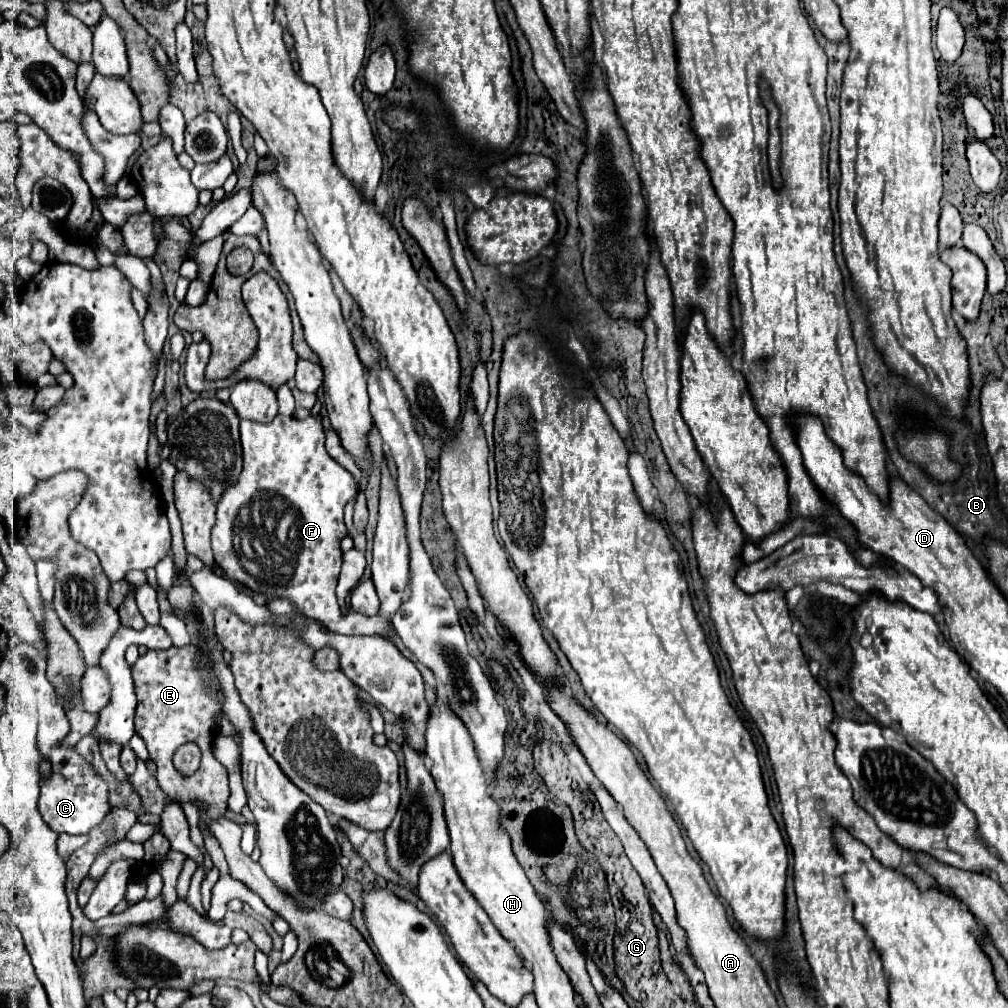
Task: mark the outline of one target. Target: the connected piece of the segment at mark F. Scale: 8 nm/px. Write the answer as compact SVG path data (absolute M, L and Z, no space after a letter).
M277 414L273 422L269 424L261 424L261 422L253 422L253 420L241 420L241 426L239 426L239 434L241 434L241 448L243 448L243 470L237 478L237 482L233 486L229 486L227 490L223 490L219 502L217 502L217 522L215 526L211 528L211 546L213 546L213 554L215 554L215 562L219 562L227 574L229 580L235 580L239 584L245 584L247 588L251 588L253 592L263 592L267 596L273 596L273 598L287 598L291 602L295 602L295 606L307 614L309 618L313 620L319 620L323 622L329 630L333 632L339 632L339 634L351 634L351 636L371 636L371 634L383 634L385 638L389 638L391 634L391 640L395 646L401 648L401 652L419 668L419 672L423 674L423 680L425 684L435 684L433 680L433 672L419 664L419 660L415 660L415 656L401 644L399 636L395 632L391 632L393 628L389 628L387 620L383 616L361 616L361 614L347 614L347 616L341 616L339 612L339 604L337 604L336 586L339 578L339 570L341 570L341 548L339 548L339 542L341 538L347 534L347 528L343 524L343 508L345 504L355 496L355 482L353 482L353 476L341 468L325 450L325 430L323 430L323 424L321 424L321 418L313 418L313 416L307 416L305 420L297 420L293 416L283 416L283 414Z

